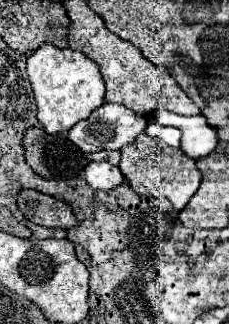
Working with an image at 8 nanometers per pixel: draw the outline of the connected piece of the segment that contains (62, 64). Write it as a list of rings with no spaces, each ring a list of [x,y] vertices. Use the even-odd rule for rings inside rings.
[[[42,45],[28,57],[26,73],[34,91],[38,121],[50,135],[68,131],[78,121],[88,119],[90,113],[104,103],[104,81],[100,71],[96,63],[80,51]]]

